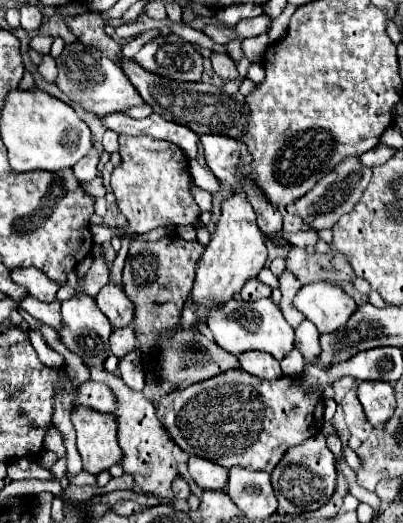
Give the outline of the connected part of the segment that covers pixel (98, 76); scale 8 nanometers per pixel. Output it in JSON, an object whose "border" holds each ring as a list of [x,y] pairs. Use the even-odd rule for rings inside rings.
{"border":[[[81,41],[67,43],[63,53],[55,59],[59,77],[55,85],[69,95],[71,101],[79,103],[85,111],[95,115],[107,115],[115,111],[123,111],[133,105],[143,105],[144,101],[123,73],[119,65],[115,65],[109,57],[105,57],[97,47],[85,47]]]}

